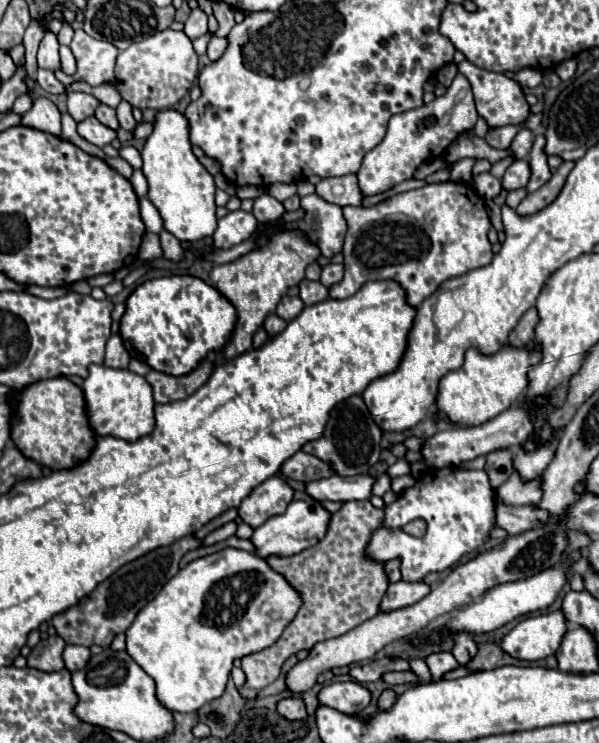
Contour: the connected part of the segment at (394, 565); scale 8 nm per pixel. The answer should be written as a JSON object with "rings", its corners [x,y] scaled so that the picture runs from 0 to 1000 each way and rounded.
{"rings":[[[664,752],[648,755],[648,758],[641,760],[641,771],[648,774],[648,782],[651,782],[651,785],[668,782],[668,755],[664,755]]]}

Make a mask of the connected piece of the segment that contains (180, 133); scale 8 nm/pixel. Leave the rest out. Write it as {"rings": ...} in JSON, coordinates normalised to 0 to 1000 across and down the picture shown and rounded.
{"rings":[[[280,147],[260,155],[257,176],[237,201],[237,233],[247,241],[247,268],[264,281],[274,308],[301,324],[331,324],[361,311],[361,273],[357,241],[334,222],[317,201],[314,160],[304,152]]]}

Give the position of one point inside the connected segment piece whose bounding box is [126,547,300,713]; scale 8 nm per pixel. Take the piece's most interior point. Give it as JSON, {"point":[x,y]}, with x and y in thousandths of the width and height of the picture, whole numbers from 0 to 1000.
{"point":[311,863]}

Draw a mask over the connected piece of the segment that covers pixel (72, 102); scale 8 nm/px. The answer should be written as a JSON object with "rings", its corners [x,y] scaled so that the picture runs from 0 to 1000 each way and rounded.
{"rings":[[[137,122],[112,125],[112,149],[127,163],[140,163],[144,157],[157,155],[164,141],[167,136],[150,125],[137,125]]]}

